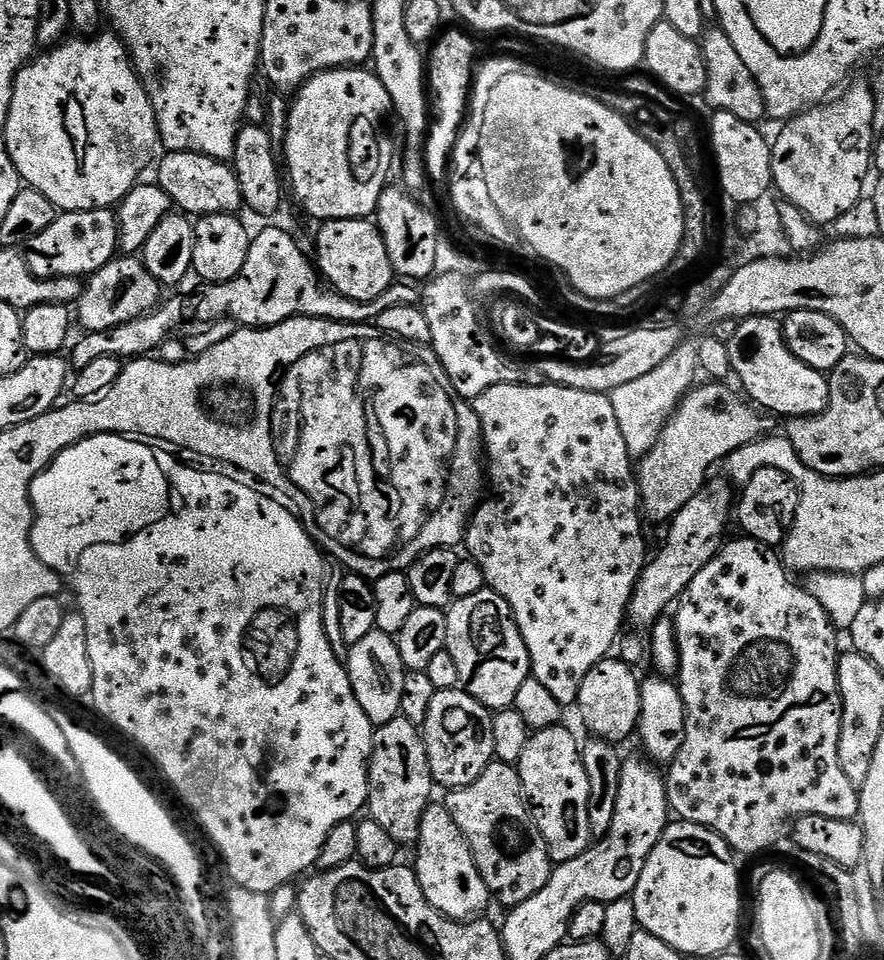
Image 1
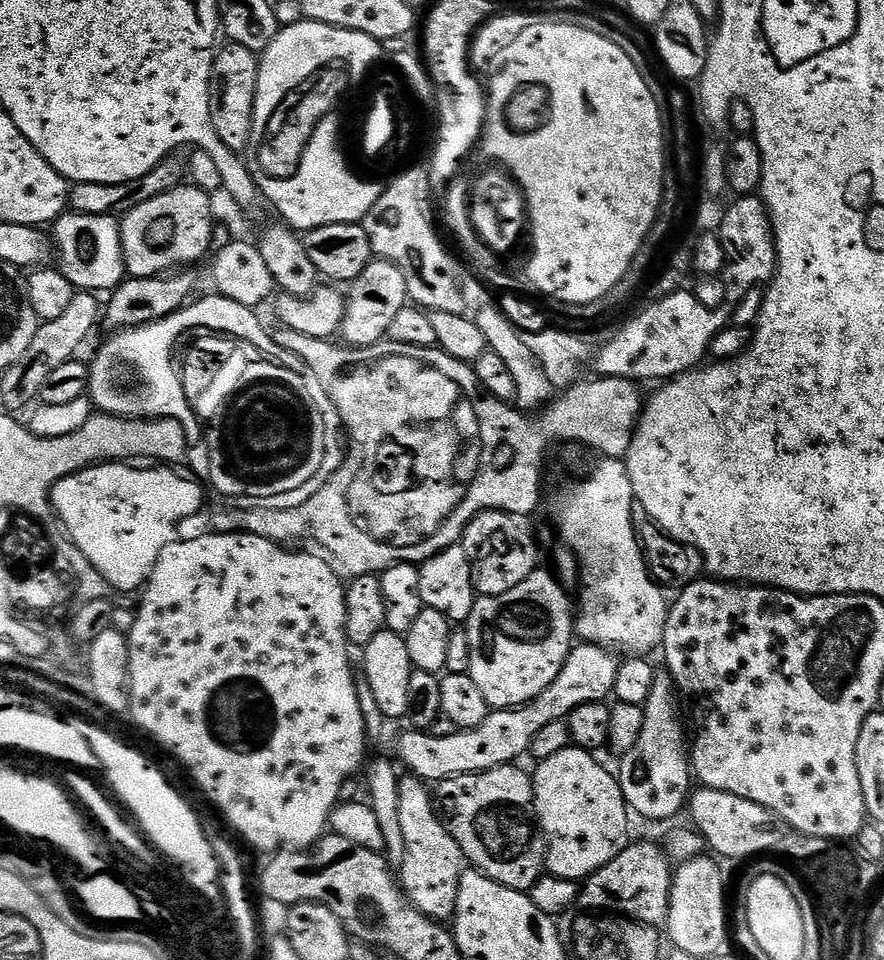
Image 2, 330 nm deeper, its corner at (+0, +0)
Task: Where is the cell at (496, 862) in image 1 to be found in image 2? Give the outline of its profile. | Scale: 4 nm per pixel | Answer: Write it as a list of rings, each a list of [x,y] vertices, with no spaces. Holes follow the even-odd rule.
[[[504,764],[501,768],[491,768],[485,772],[471,772],[469,776],[451,776],[449,780],[441,780],[435,785],[434,800],[438,805],[439,815],[442,817],[443,823],[447,824],[448,832],[455,838],[458,846],[464,852],[465,861],[473,869],[479,870],[484,875],[489,876],[494,882],[498,882],[507,888],[517,888],[519,892],[525,894],[531,893],[532,887],[539,882],[542,875],[542,856],[532,849],[532,828],[534,832],[534,801],[532,798],[532,776],[524,773],[520,766],[516,764]]]

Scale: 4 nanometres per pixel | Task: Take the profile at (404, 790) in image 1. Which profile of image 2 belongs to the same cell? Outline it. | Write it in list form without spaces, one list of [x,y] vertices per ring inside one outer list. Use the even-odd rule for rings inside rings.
[[[405,775],[398,786],[398,826],[402,826],[402,842],[404,843],[404,850],[398,856],[400,860],[398,883],[404,889],[404,895],[422,915],[429,916],[431,920],[451,921],[456,914],[458,882],[461,872],[465,871],[466,861],[463,850],[448,832],[447,824],[443,823],[438,815],[438,808],[434,803],[434,796],[429,785],[419,776]]]

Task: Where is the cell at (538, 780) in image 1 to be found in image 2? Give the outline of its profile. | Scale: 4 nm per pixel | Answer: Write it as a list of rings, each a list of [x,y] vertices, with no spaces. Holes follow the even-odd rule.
[[[569,746],[554,758],[539,761],[532,776],[534,816],[539,831],[548,835],[547,871],[577,882],[587,880],[620,853],[630,817],[619,779],[592,756],[591,751]]]

